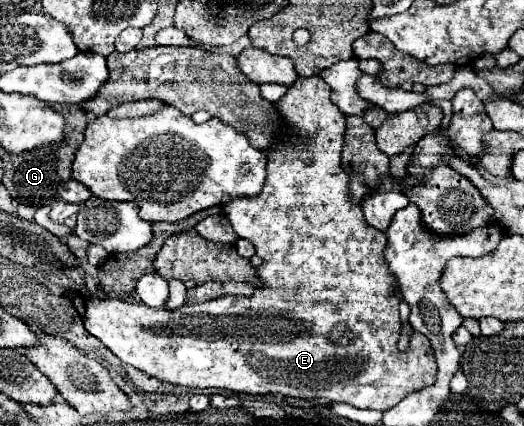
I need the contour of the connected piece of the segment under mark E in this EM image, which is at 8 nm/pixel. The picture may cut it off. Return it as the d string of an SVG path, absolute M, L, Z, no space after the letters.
M308 76L308 78L298 78L292 88L288 88L286 96L276 104L278 110L284 116L284 122L292 126L292 134L298 138L298 144L294 146L280 146L278 150L274 148L268 156L268 168L266 168L266 182L264 188L258 196L254 198L236 198L224 206L224 214L228 216L234 232L240 238L248 238L256 254L262 258L262 266L258 266L258 278L262 286L254 290L250 298L246 296L218 296L214 300L206 300L202 304L184 304L178 310L166 310L166 308L150 308L144 304L128 304L122 300L88 300L86 302L86 316L84 316L84 326L86 330L96 336L104 346L108 346L122 362L158 378L170 384L178 384L184 388L224 388L232 390L238 394L284 394L292 398L308 398L308 400L318 400L322 398L324 402L346 402L354 408L370 408L370 410L390 410L396 406L402 398L408 394L428 388L436 382L436 354L432 354L432 344L424 334L412 330L412 340L406 352L400 352L397 343L399 340L402 322L399 315L398 294L396 294L396 278L388 272L388 266L384 264L384 248L386 248L386 236L384 232L372 228L362 214L362 208L348 198L348 174L342 172L340 168L340 152L342 152L342 142L344 142L344 122L346 116L332 106L330 100L330 90L328 84L320 76Z

